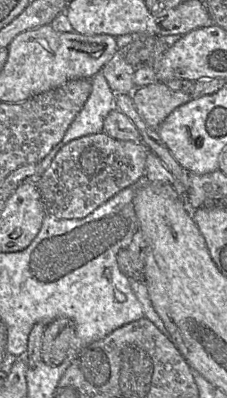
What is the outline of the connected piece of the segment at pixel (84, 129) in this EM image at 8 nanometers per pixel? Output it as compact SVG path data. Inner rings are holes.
M103 73L91 78L92 91L81 111L75 117L63 138L37 165L38 177L48 168L57 152L73 139L103 132L103 123L108 113L115 109L115 94L110 89Z

